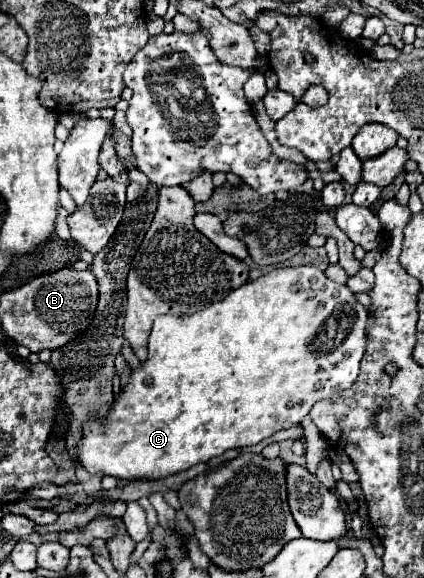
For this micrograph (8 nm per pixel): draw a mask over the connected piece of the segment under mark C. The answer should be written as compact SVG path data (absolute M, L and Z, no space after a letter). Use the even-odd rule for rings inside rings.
M299 265L299 267L281 267L273 269L267 275L261 275L255 281L247 281L243 287L231 291L223 301L213 303L211 307L195 313L195 315L185 315L185 317L173 317L173 315L161 315L155 319L151 335L149 335L149 359L147 363L133 371L129 377L129 385L125 387L125 393L117 397L117 403L111 407L111 413L105 415L105 419L99 423L97 419L87 421L83 429L83 439L79 443L79 453L77 459L83 463L83 467L89 473L103 473L103 475L113 475L113 477L123 477L123 479L163 479L173 473L181 473L189 469L191 465L205 463L213 457L223 455L227 449L237 449L237 447L251 447L257 445L259 441L271 437L273 433L281 429L295 427L303 421L303 417L309 413L309 409L317 401L337 401L339 395L349 389L357 375L359 375L359 361L365 353L367 345L367 307L363 307L357 301L357 295L347 287L331 281L321 269L315 265ZM317 345L325 345L325 353L319 351Z

